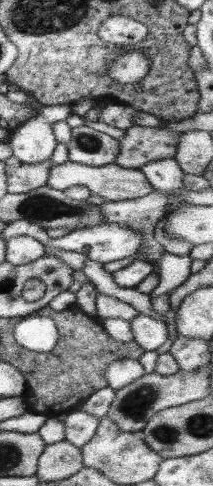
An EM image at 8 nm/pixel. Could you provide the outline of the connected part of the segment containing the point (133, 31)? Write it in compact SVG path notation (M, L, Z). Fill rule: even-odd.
M110 16L104 20L97 31L97 36L104 42L117 46L138 47L147 38L149 29L145 24L128 16Z

